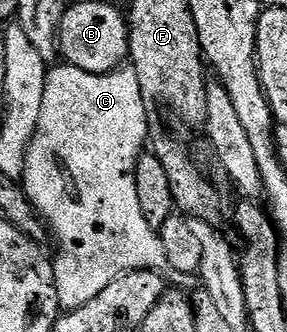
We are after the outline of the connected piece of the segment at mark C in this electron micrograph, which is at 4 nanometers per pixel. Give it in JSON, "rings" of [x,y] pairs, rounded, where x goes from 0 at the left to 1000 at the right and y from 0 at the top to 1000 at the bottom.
{"rings":[[[181,202],[167,211],[160,262],[146,286],[146,334],[132,334],[125,392],[105,419],[98,452],[84,458],[77,566],[174,702],[195,711],[195,762],[188,759],[181,813],[202,877],[202,913],[213,934],[233,937],[286,925],[286,913],[314,913],[314,901],[328,901],[328,889],[341,889],[341,877],[369,877],[369,864],[383,864],[383,852],[397,852],[397,840],[411,840],[432,822],[470,810],[523,810],[578,789],[578,756],[564,756],[564,720],[547,693],[530,690],[523,672],[509,672],[509,660],[495,651],[495,620],[481,611],[481,575],[467,563],[474,482],[488,476],[491,461],[505,458],[502,422],[516,413],[516,328],[502,319],[509,295],[488,274],[474,211],[456,202],[422,202],[401,208],[394,220],[317,220],[247,202],[192,205]]]}

